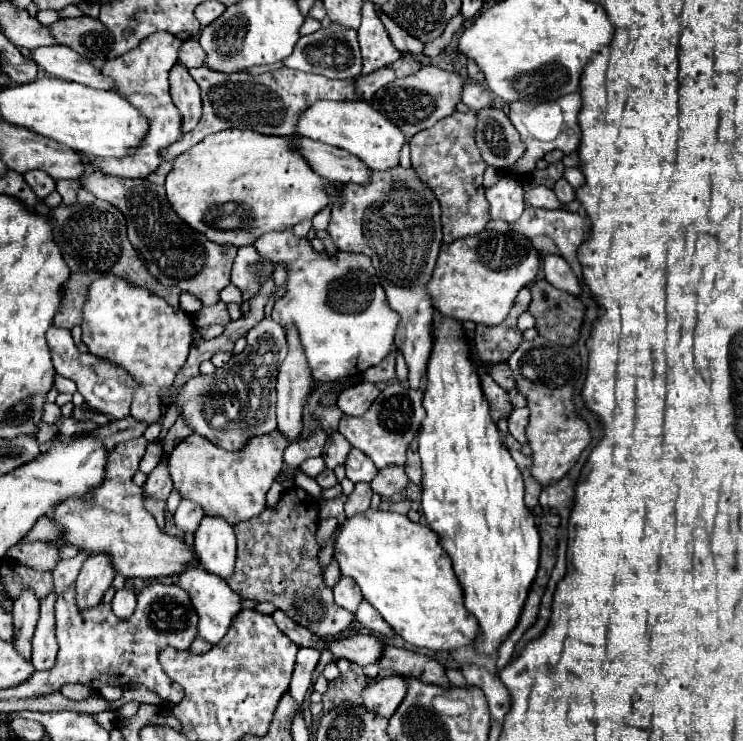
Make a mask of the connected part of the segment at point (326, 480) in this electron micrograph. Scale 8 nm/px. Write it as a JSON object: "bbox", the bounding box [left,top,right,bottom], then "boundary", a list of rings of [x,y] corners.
{"bbox":[315,469,337,489],"boundary":[[[325,469],[325,471],[321,471],[319,475],[317,475],[317,479],[315,479],[323,489],[329,489],[329,487],[335,487],[337,485],[337,477],[335,477],[335,473],[331,471],[331,469]]]}

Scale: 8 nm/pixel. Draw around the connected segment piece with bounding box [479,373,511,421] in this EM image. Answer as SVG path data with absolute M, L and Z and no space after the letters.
M481 373L479 375L481 379L481 387L483 387L483 395L489 403L489 409L491 409L491 417L495 421L501 419L503 411L509 411L511 413L511 403L509 403L509 395L505 393L505 389L501 389L487 373Z

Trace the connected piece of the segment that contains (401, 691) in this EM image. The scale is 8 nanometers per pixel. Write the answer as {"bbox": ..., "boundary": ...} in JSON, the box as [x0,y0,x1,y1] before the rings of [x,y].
{"bbox":[361,675,407,717],"boundary":[[[389,675],[383,677],[379,681],[369,683],[363,691],[361,691],[361,703],[371,711],[377,713],[381,717],[391,717],[395,713],[395,709],[399,707],[399,703],[405,697],[407,685],[399,675]]]}

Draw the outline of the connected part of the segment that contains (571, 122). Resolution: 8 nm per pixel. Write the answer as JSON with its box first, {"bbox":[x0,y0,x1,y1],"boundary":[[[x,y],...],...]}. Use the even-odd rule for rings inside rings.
{"bbox":[507,93,581,181],"boundary":[[[579,93],[565,95],[565,97],[561,97],[559,101],[551,104],[528,104],[524,110],[521,103],[513,103],[513,105],[511,105],[511,111],[509,111],[509,119],[511,119],[511,123],[517,127],[517,131],[519,131],[519,135],[521,135],[527,151],[525,151],[525,157],[521,157],[521,161],[517,161],[517,165],[513,165],[513,169],[507,169],[507,175],[513,177],[513,179],[523,181],[523,177],[529,175],[529,173],[535,169],[537,159],[541,159],[547,151],[561,149],[565,155],[573,153],[573,151],[577,149],[577,143],[579,143],[579,137],[581,137],[581,129],[579,129],[579,125],[577,125],[577,113],[579,113],[579,109],[581,109],[581,95],[579,95]]]}

